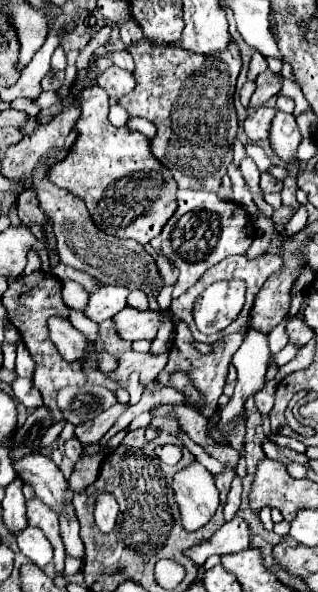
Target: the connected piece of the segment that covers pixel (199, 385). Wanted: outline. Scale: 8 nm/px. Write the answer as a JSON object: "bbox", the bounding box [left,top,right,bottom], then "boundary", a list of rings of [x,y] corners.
{"bbox":[157,321,245,419],"boundary":[[[179,321],[177,329],[175,329],[173,349],[169,351],[169,361],[167,361],[165,369],[159,373],[157,381],[159,381],[159,383],[165,383],[165,385],[169,387],[169,385],[171,385],[171,381],[169,381],[171,377],[169,377],[169,375],[171,375],[171,373],[175,373],[175,371],[187,373],[187,375],[191,377],[191,383],[195,385],[195,389],[197,389],[199,395],[201,395],[201,399],[199,399],[197,403],[191,403],[191,407],[195,407],[205,419],[209,419],[211,413],[217,409],[217,399],[219,399],[221,393],[223,393],[225,377],[227,377],[227,367],[229,367],[229,363],[231,363],[231,355],[235,353],[235,349],[239,349],[243,337],[245,337],[245,333],[233,333],[233,335],[225,337],[223,341],[213,343],[213,347],[215,347],[213,353],[203,355],[203,353],[199,353],[199,351],[191,345],[191,331],[187,329],[187,325],[185,325],[183,321]]]}

